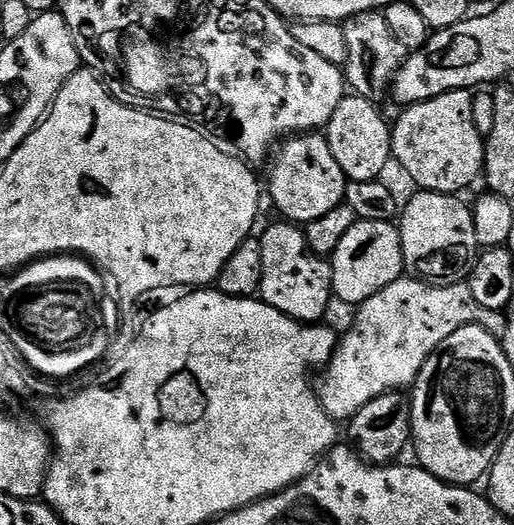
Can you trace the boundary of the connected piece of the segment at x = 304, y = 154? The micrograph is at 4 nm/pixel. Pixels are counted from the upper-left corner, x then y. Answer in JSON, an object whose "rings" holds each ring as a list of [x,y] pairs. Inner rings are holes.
{"rings":[[[314,131],[288,138],[276,150],[268,169],[268,200],[269,197],[273,200],[274,207],[285,216],[282,218],[286,222],[308,223],[320,219],[322,215],[327,215],[327,211],[335,211],[335,207],[345,200],[347,178],[339,163],[335,163],[335,155],[331,155],[331,147],[324,132]]]}

